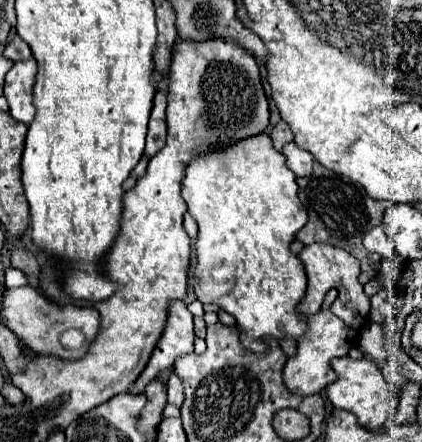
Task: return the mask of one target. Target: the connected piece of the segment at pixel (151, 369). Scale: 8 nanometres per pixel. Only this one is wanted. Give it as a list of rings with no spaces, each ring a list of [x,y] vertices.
[[[176,299],[172,305],[168,305],[168,321],[164,325],[164,333],[152,351],[152,357],[140,377],[136,379],[134,387],[130,393],[142,393],[144,387],[158,377],[164,369],[172,367],[176,357],[182,353],[192,353],[194,351],[194,323],[192,323],[192,313],[186,309],[184,301]]]

